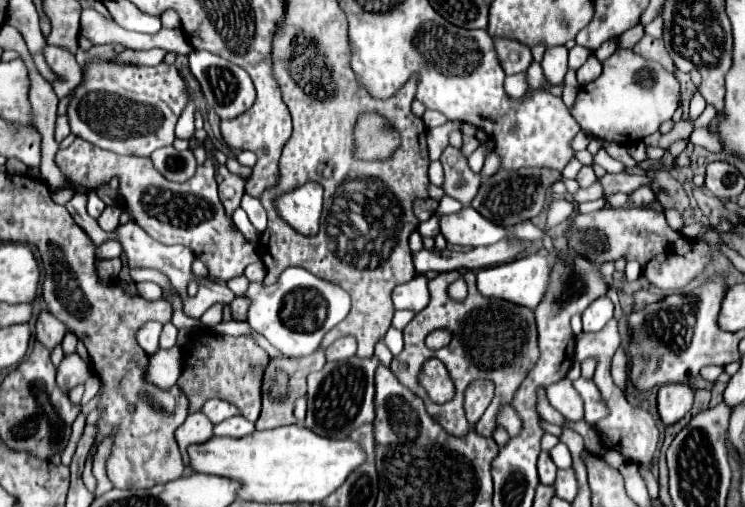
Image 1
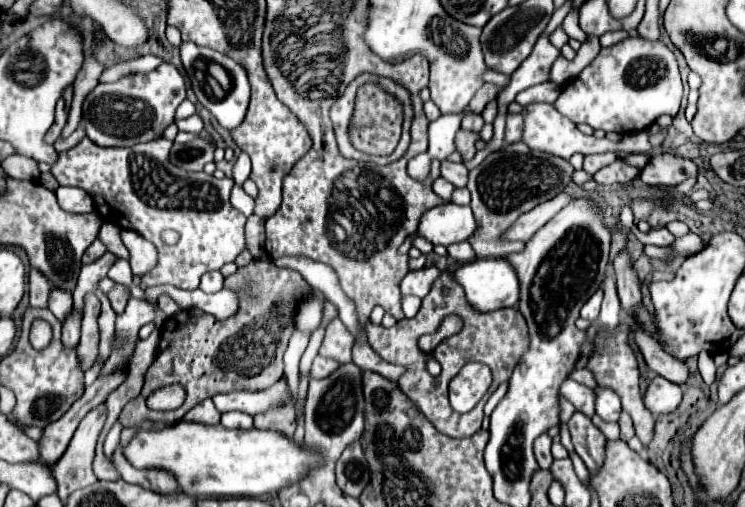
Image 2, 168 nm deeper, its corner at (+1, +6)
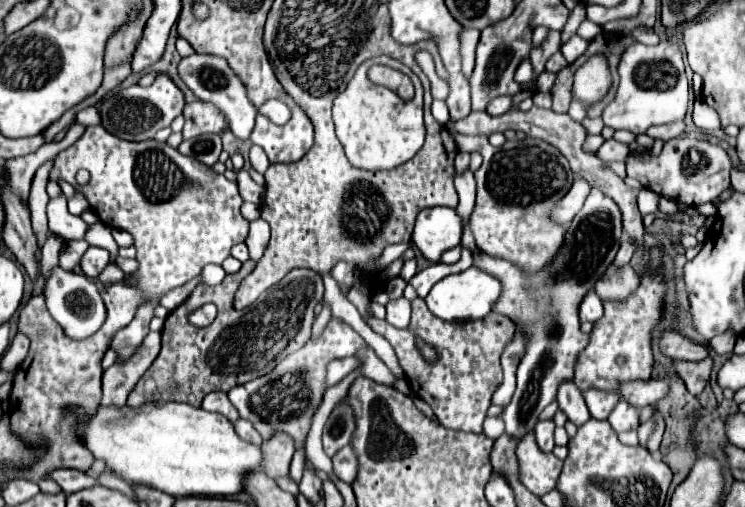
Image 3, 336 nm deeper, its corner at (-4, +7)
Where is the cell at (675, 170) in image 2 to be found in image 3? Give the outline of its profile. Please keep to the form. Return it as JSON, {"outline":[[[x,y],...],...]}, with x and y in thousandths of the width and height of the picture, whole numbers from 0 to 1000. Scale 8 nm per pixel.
{"outline":[[[909,268],[895,276],[885,308],[874,308],[868,296],[860,304],[846,306],[840,316],[840,341],[855,351],[868,375],[885,387],[898,387],[919,406],[938,406],[957,398],[973,371],[979,371],[979,308],[965,284],[954,284],[944,272]]]}

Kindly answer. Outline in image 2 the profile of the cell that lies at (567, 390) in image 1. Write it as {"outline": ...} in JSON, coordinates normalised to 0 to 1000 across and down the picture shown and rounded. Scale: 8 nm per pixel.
{"outline":[[[760,748],[752,759],[752,783],[765,791],[773,803],[773,811],[784,815],[787,822],[797,819],[797,783],[795,783],[795,767],[792,763],[787,763],[781,755],[773,755],[768,748]]]}

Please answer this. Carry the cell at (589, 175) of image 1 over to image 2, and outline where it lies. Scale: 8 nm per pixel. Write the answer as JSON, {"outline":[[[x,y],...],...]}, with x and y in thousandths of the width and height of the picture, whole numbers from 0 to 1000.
{"outline":[[[808,302],[808,306],[787,306],[784,310],[784,337],[797,345],[803,333],[827,318],[827,302]]]}

